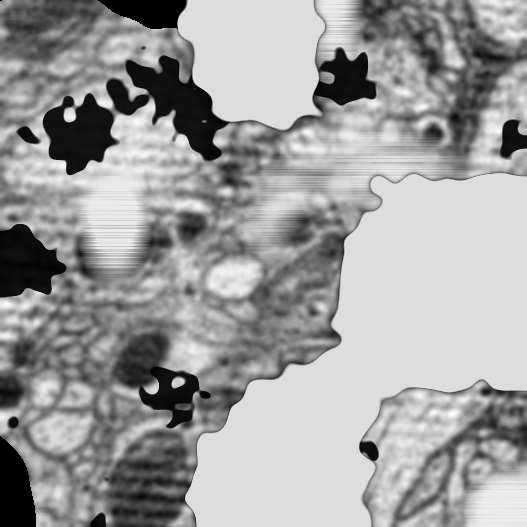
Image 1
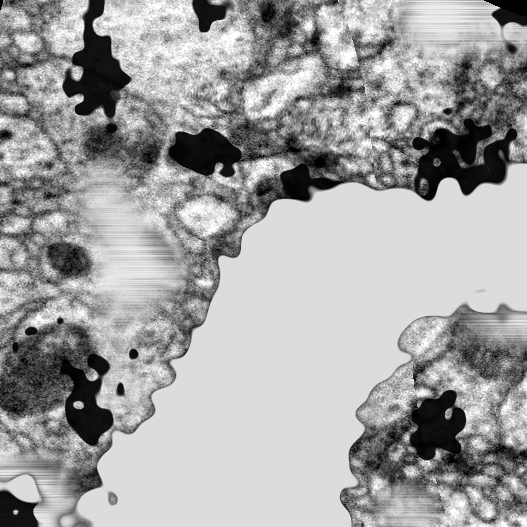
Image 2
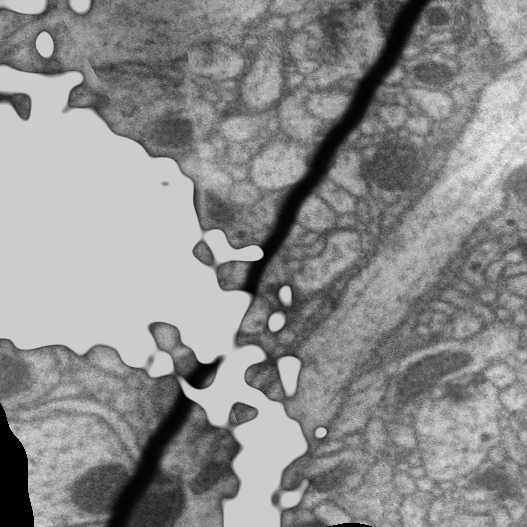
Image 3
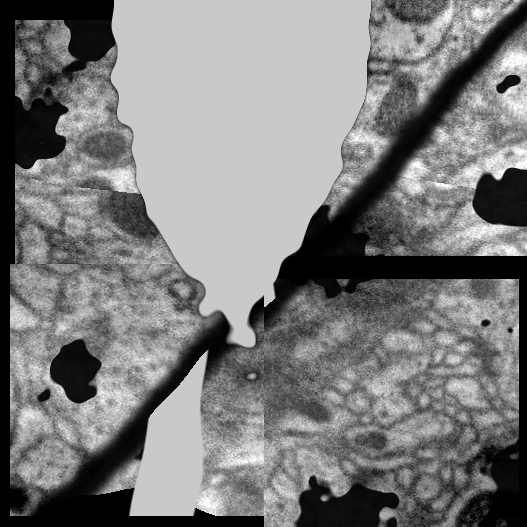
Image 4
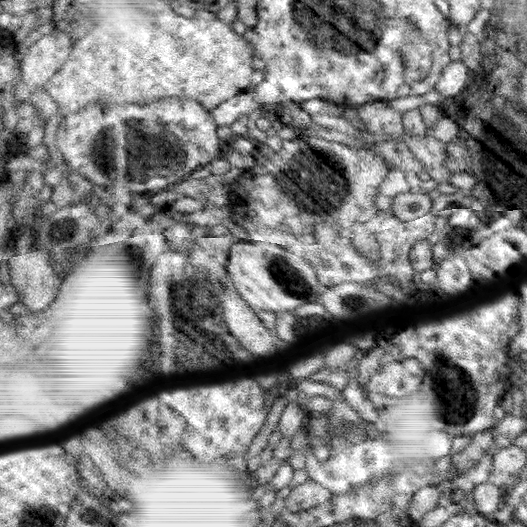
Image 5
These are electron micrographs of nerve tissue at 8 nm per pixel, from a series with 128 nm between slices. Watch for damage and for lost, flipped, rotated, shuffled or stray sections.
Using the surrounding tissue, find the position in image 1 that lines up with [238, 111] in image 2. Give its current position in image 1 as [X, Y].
[228, 165]

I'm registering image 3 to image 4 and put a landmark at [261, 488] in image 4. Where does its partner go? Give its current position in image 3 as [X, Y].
[340, 459]

